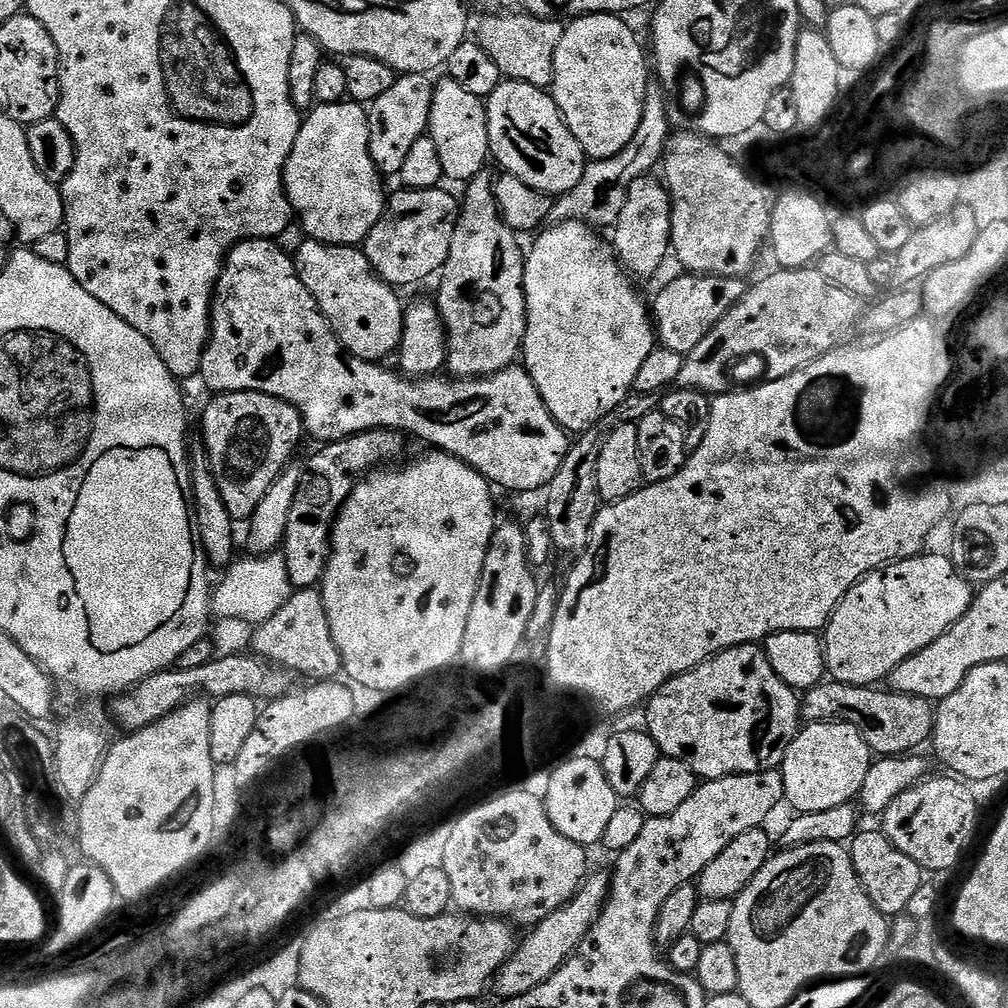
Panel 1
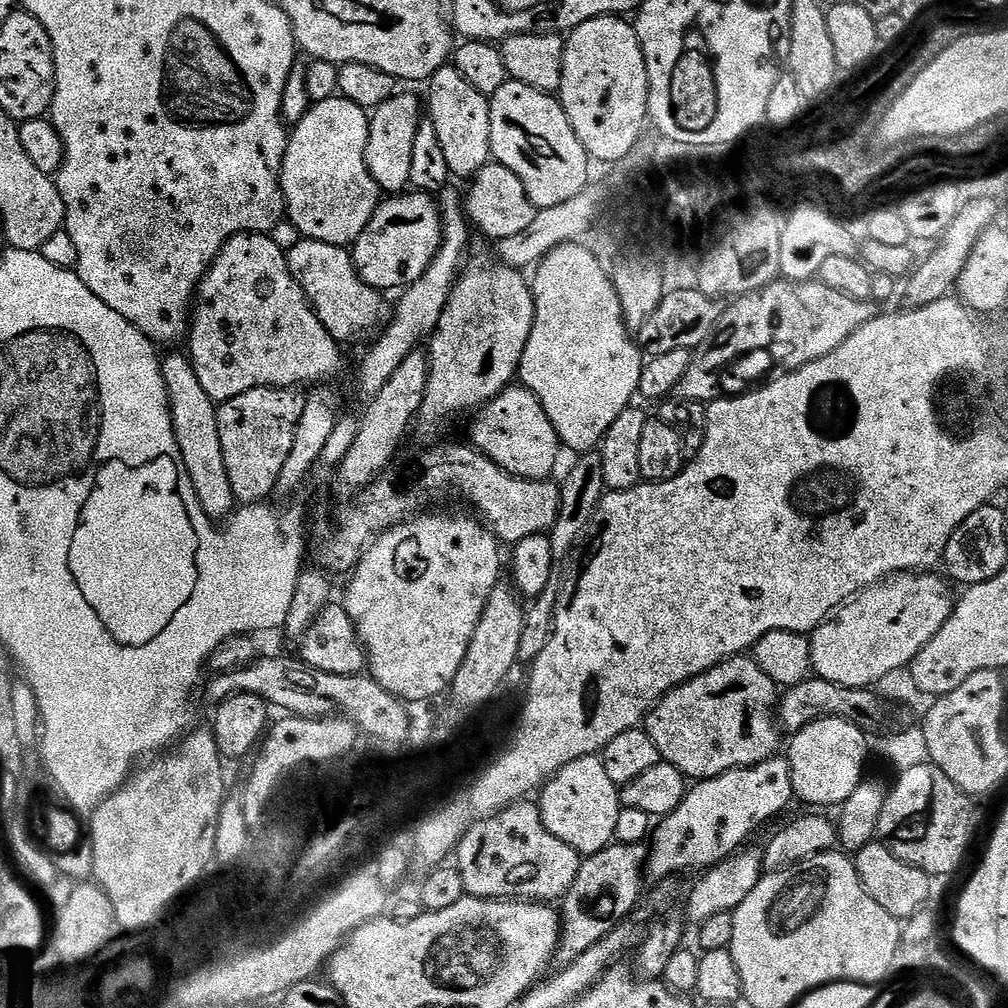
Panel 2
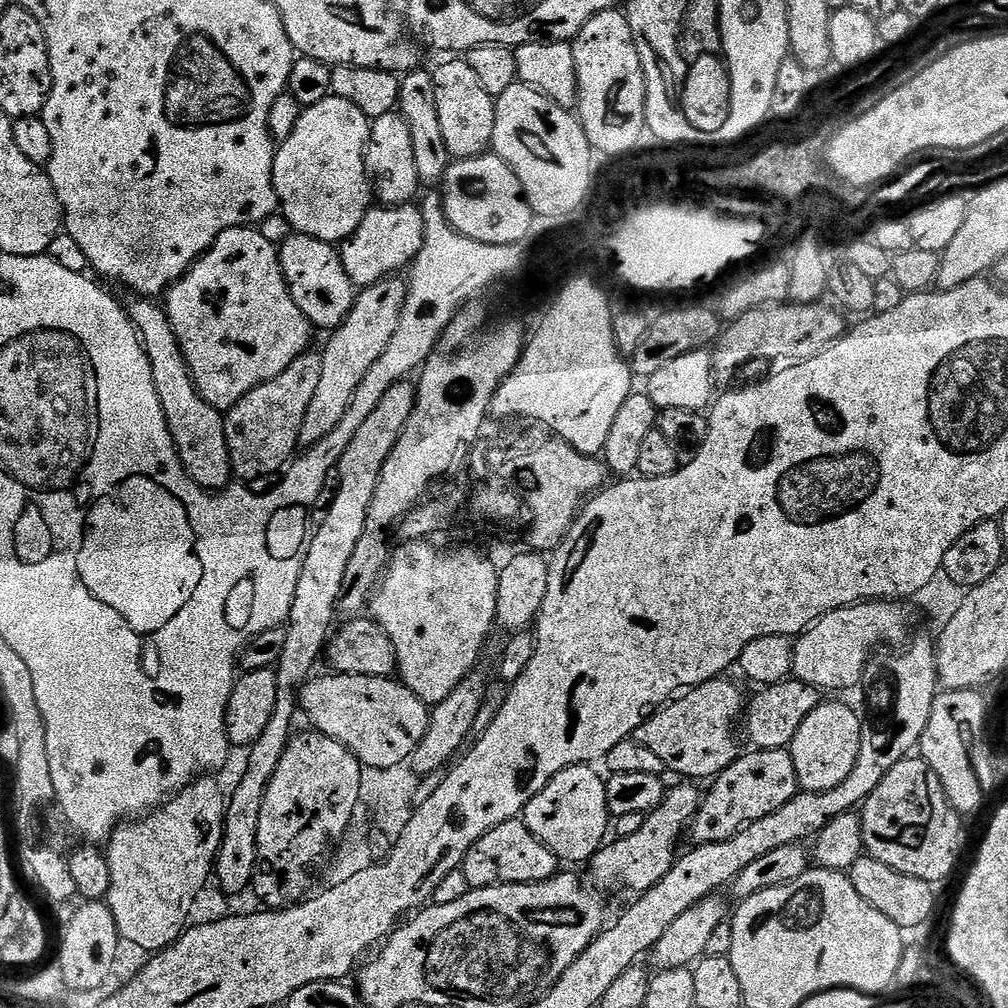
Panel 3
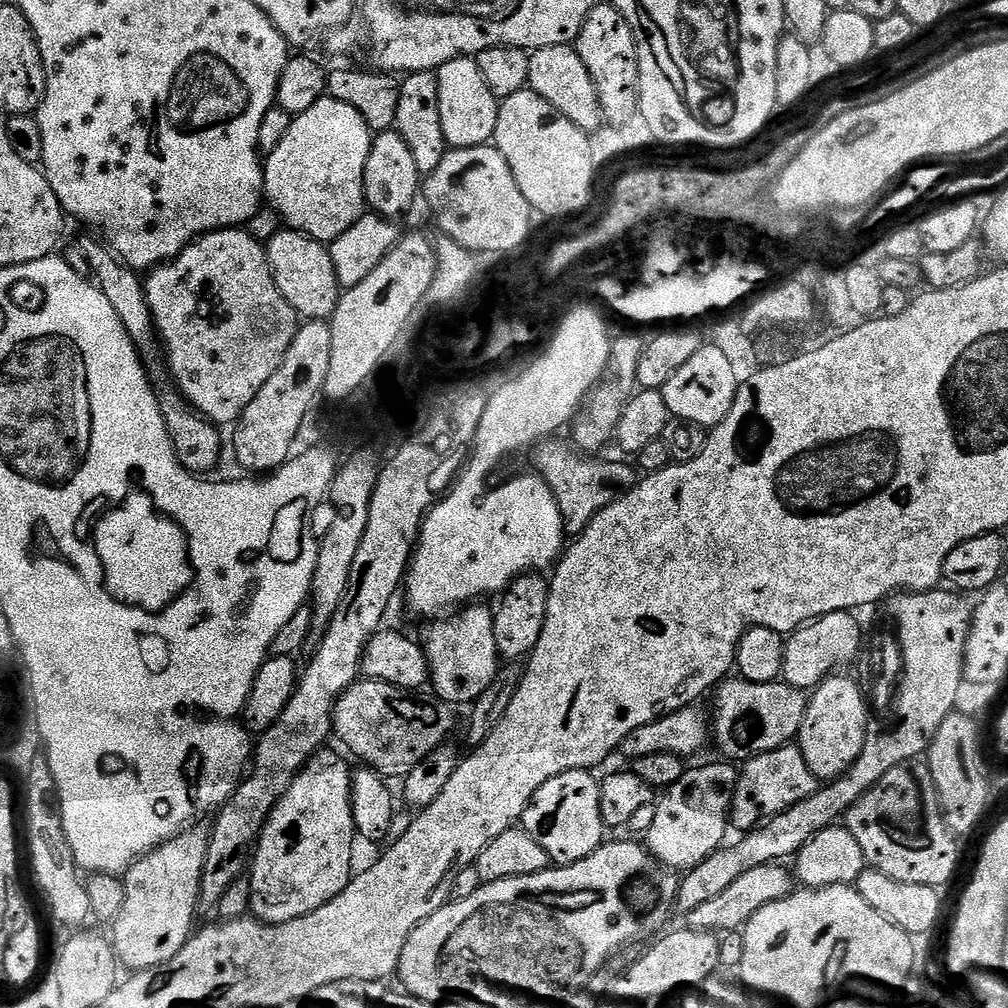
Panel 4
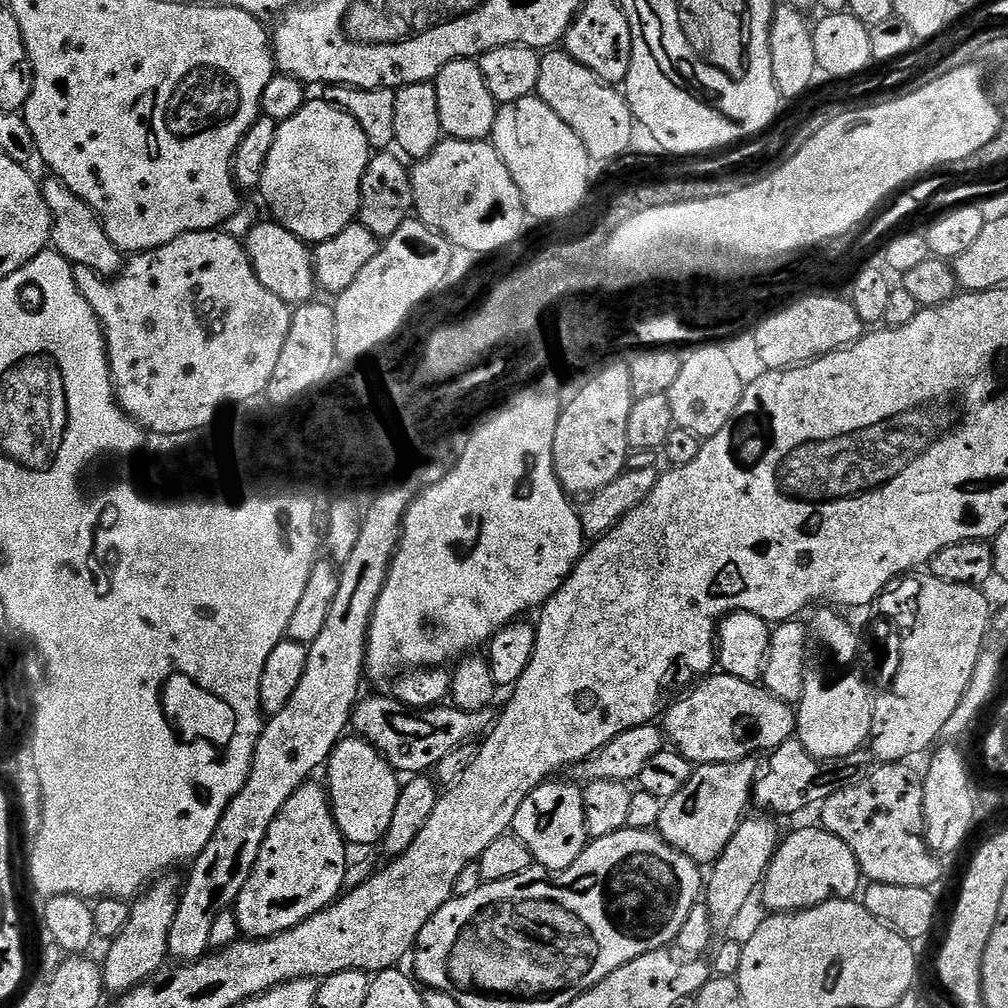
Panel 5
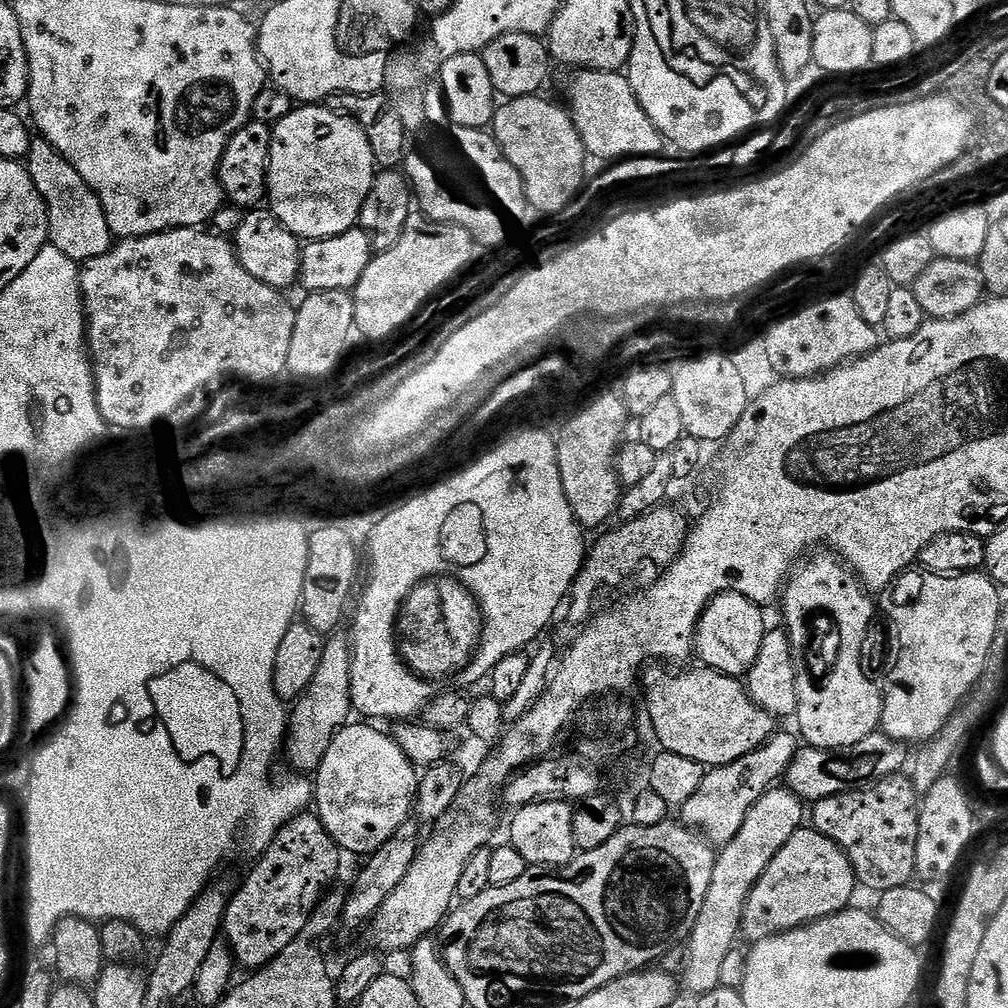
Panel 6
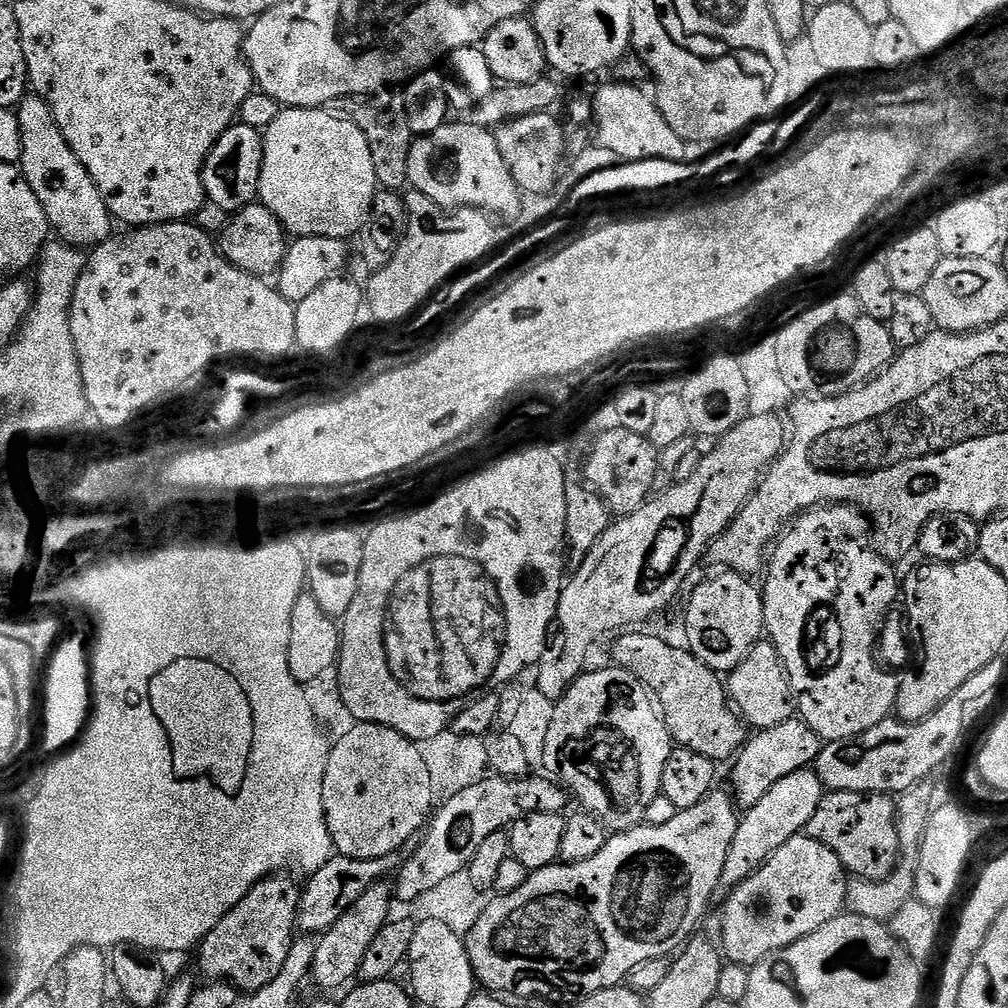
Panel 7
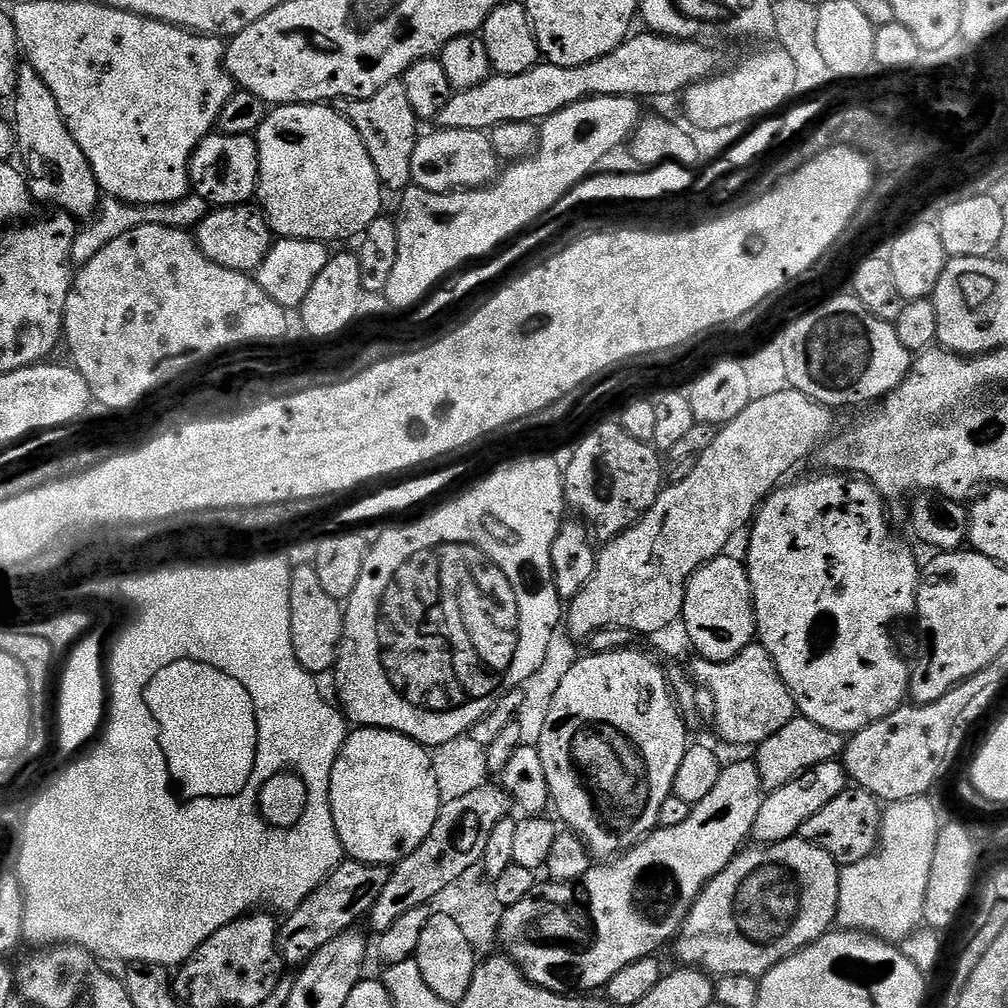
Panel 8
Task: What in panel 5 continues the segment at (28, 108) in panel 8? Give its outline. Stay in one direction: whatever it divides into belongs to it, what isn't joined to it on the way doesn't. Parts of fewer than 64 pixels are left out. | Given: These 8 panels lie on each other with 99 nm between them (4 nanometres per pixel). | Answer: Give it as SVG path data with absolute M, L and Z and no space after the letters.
M48 178L43 181L44 197L46 206L52 215L52 243L51 247L60 252L73 265L81 264L90 266L99 276L105 278L115 278L120 275L126 260L120 249L110 242L110 238L104 229L104 223L101 222L95 210L78 194L74 194L62 181L55 178Z

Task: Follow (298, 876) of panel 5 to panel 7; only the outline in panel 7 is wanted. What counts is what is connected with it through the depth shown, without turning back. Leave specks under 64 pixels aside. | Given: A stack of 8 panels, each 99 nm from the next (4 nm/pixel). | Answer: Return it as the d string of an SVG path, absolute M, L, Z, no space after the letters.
M273 874L255 884L250 894L200 941L200 968L209 981L226 980L233 988L247 994L258 991L278 976L297 931L296 911L301 893L298 884L296 888L295 882L286 877Z

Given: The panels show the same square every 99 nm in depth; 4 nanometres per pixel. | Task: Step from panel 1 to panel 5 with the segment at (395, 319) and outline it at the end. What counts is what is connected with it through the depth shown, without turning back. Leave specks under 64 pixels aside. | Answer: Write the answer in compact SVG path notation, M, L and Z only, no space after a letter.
M261 222L250 230L246 241L248 257L266 290L289 306L311 304L317 299L316 268L312 265L313 249L293 232L275 222Z

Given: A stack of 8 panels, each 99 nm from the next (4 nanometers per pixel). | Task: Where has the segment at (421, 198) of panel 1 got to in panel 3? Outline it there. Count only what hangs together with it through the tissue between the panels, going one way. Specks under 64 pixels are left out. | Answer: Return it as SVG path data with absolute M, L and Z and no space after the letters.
M412 204L373 206L368 209L366 218L362 218L358 230L339 245L342 266L346 266L346 274L357 289L368 288L379 280L403 273L418 250L422 250L423 237L424 223L419 207Z

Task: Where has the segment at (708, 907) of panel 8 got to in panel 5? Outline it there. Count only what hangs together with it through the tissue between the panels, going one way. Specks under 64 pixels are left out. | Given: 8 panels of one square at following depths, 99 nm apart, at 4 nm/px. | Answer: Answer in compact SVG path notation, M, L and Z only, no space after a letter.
M822 826L815 827L800 828L781 839L762 885L764 904L769 913L813 908L827 900L851 900L861 891L860 864L854 858L854 850Z

